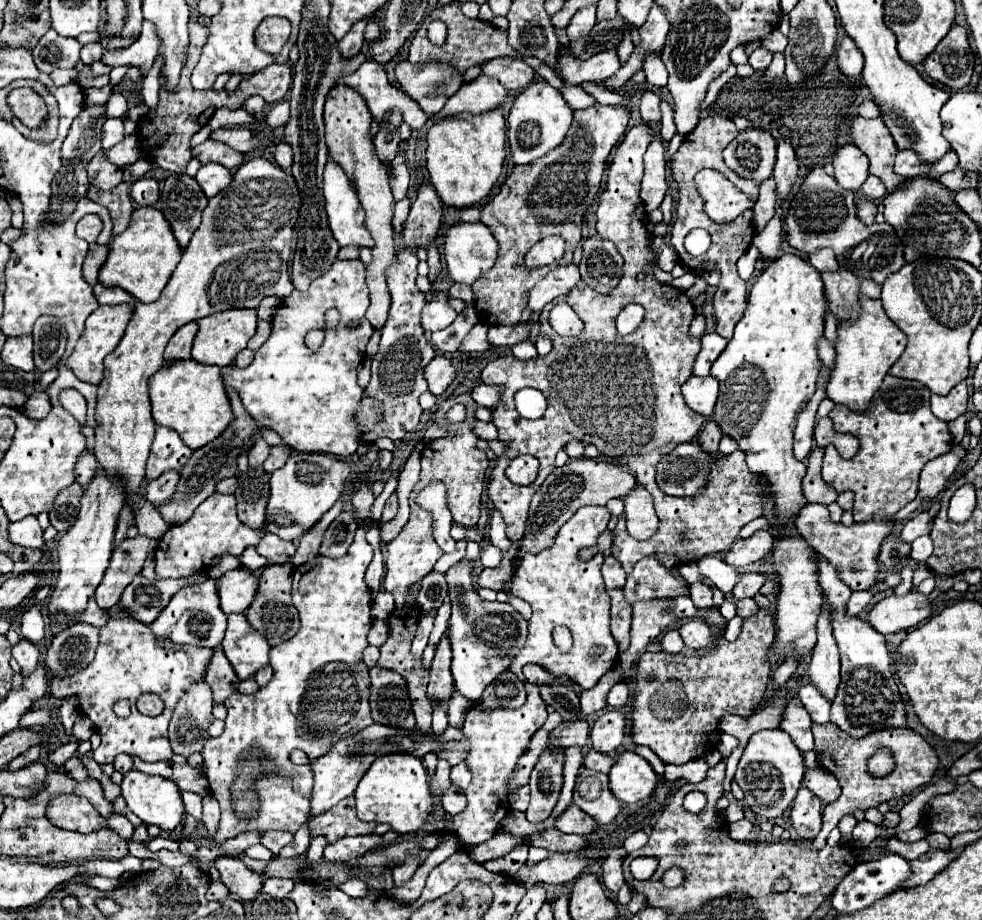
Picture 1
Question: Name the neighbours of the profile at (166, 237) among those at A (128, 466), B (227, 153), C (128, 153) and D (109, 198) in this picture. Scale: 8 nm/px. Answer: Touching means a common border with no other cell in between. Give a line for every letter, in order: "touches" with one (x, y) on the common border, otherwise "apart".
A: touches (165, 284)
B: apart
C: apart
D: touches (128, 223)

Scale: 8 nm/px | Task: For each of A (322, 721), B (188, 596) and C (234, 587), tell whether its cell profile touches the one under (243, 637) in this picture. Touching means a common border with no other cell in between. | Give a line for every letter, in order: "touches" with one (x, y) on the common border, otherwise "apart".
A: touches (269, 655)
B: touches (225, 630)
C: touches (235, 613)

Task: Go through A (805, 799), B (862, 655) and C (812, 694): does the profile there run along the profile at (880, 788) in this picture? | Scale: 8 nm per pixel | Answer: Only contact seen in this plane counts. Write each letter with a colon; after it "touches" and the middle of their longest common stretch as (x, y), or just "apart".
A: touches (820, 825)
B: touches (864, 735)
C: touches (821, 723)

